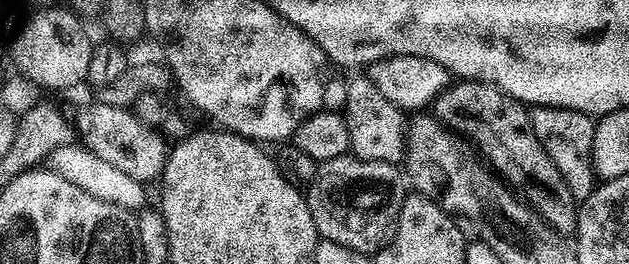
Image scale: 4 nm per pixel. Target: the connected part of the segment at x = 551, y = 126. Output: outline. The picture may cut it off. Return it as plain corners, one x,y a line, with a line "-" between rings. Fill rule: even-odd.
531,107
530,112
533,133
537,133
537,141
541,141
545,153
549,153
549,161
557,165
557,173
561,173
569,193
576,201
589,197
589,193
593,193
597,186
593,165
593,133
596,120
585,113
560,107

